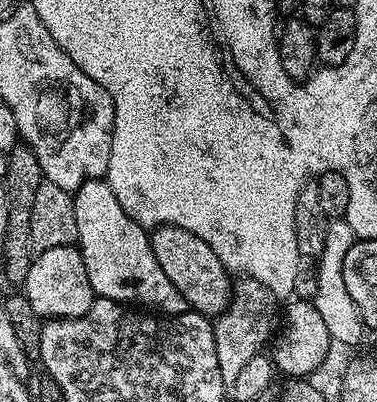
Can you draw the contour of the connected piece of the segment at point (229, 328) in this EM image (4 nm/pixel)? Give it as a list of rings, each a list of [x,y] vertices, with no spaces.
[[[247,277],[235,280],[232,299],[228,302],[227,309],[214,319],[214,349],[218,349],[218,369],[222,369],[225,384],[231,385],[238,377],[238,373],[245,368],[246,361],[261,354],[269,346],[278,323],[276,306],[277,297],[266,285]]]

